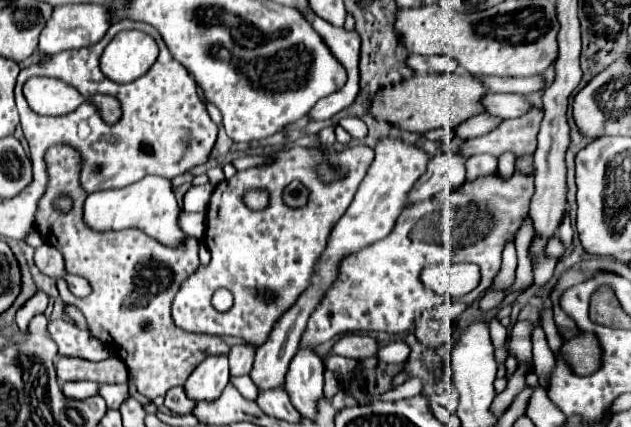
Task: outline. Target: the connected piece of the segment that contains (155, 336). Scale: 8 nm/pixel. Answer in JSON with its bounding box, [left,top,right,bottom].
[37,148,229,400]

